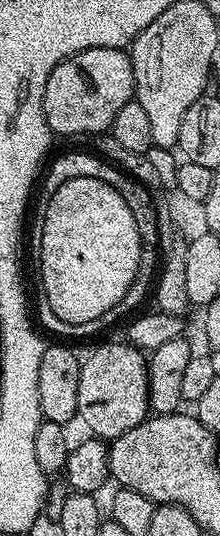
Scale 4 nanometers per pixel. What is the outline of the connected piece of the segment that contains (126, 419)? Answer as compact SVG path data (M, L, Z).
M122 341L98 345L82 361L77 420L83 421L98 439L113 439L124 435L124 431L132 431L151 412L147 354Z

